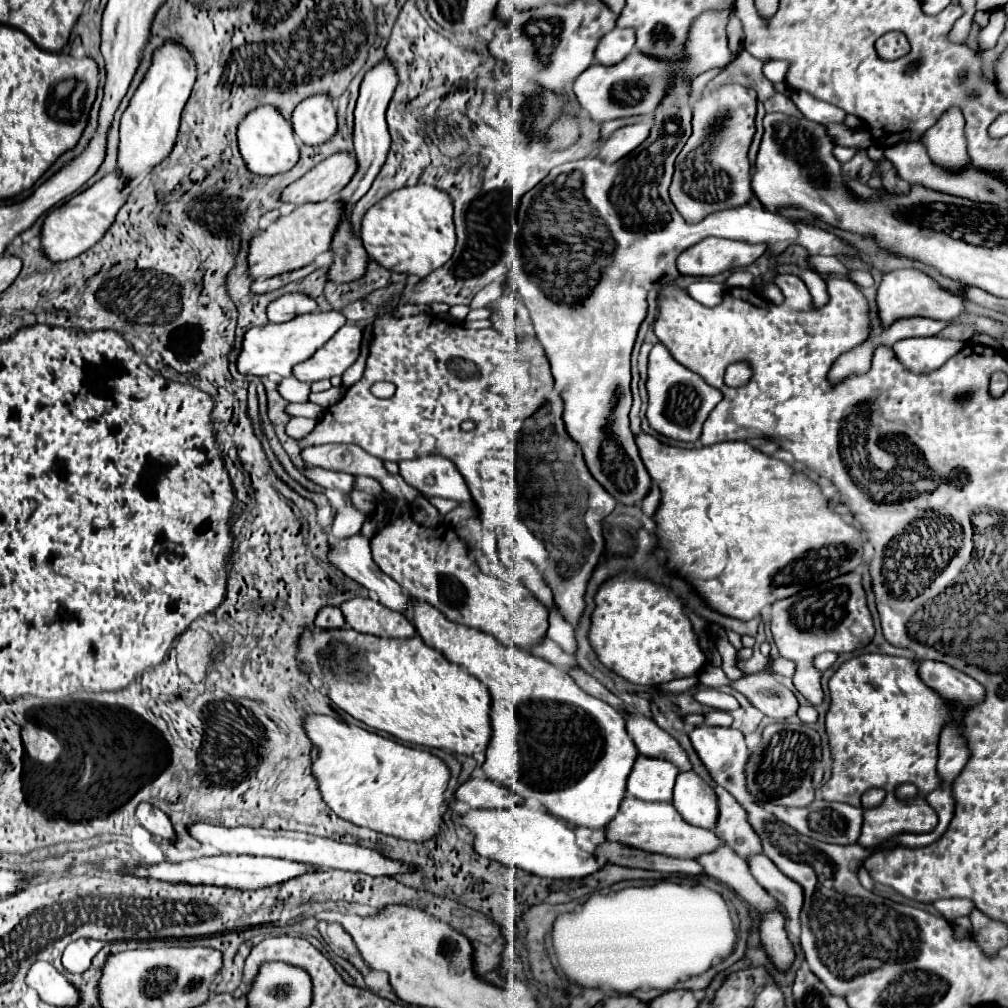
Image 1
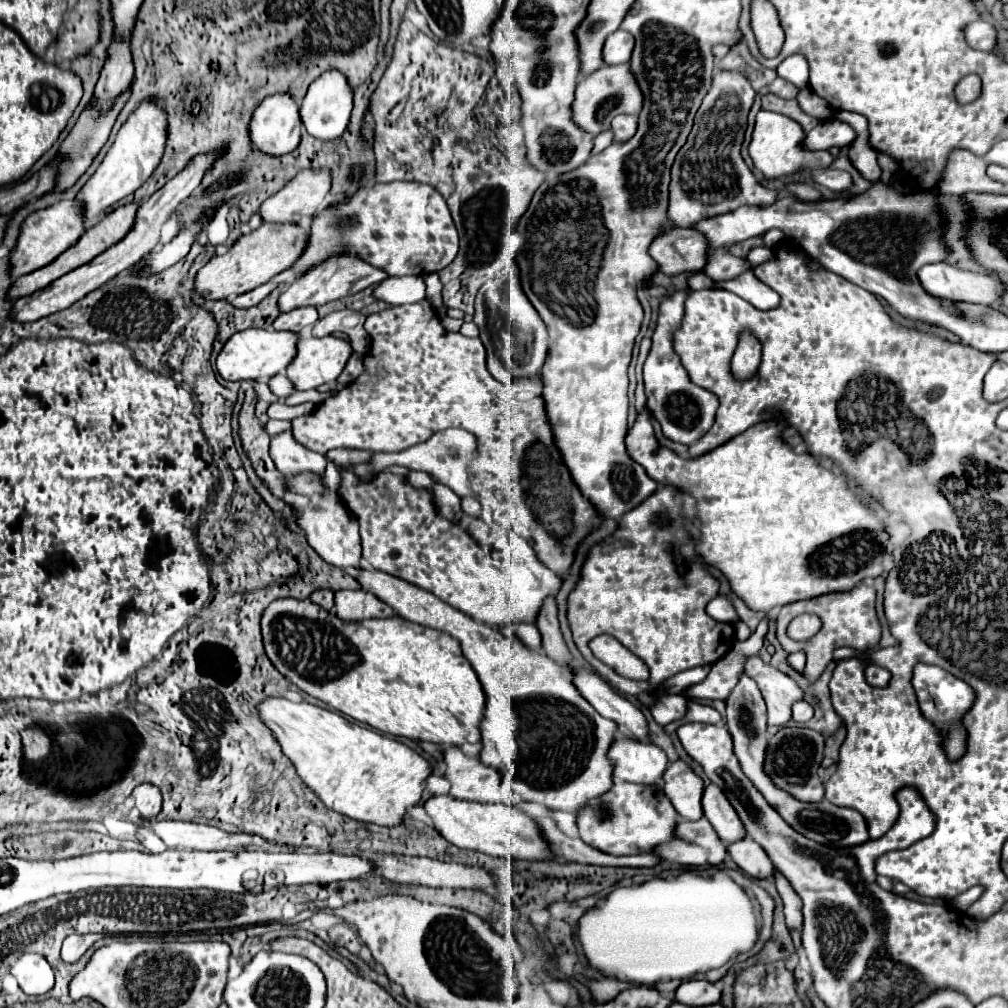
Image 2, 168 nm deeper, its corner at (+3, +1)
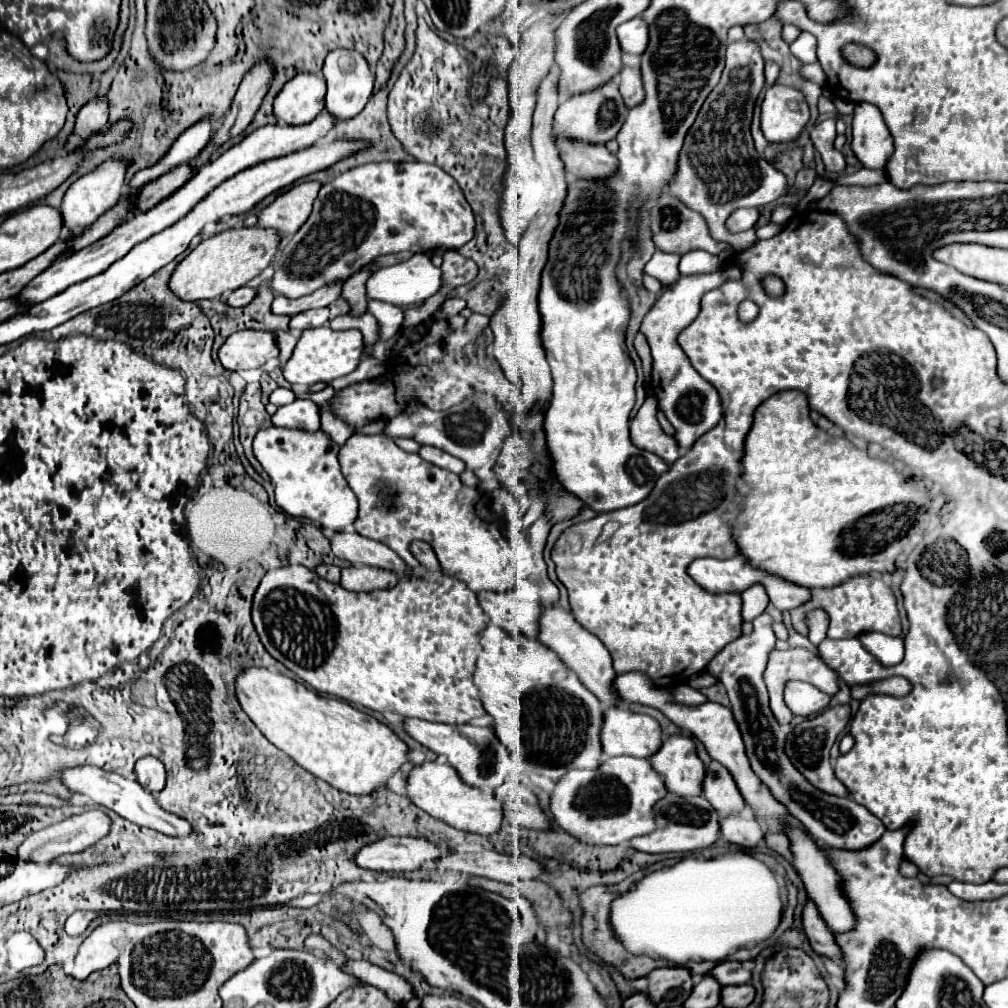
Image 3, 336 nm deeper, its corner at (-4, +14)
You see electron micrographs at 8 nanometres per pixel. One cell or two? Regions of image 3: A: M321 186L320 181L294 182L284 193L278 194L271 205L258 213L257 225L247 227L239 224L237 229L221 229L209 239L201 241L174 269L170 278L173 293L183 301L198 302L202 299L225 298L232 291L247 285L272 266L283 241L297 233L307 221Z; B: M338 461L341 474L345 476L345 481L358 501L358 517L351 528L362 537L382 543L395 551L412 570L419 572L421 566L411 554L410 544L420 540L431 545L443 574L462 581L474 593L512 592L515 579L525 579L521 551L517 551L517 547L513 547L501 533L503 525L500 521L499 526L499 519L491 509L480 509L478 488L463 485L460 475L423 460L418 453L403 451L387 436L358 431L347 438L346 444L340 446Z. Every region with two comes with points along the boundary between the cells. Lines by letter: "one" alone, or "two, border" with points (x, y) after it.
A: two, border (256, 225), (274, 228), (283, 240)
B: one

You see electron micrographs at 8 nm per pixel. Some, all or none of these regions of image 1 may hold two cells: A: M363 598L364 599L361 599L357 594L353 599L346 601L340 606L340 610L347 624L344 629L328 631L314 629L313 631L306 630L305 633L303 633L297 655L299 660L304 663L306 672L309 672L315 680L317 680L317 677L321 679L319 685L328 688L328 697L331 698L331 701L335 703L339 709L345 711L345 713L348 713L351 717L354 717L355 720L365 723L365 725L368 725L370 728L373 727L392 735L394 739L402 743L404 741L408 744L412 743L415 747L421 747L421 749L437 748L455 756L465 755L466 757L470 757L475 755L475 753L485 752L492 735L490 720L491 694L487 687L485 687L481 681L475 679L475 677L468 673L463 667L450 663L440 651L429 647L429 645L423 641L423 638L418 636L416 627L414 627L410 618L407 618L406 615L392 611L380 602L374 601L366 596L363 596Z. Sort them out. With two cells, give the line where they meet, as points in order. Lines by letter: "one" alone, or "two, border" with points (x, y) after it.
A: two, border (347, 625), (359, 632), (379, 637), (407, 638), (417, 636)

